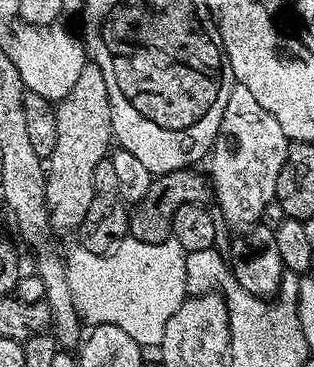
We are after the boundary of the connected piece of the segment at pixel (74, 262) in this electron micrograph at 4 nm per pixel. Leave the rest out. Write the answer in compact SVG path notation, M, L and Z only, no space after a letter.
M127 238L119 242L119 246L115 246L115 250L106 256L89 252L80 246L74 248L70 256L64 257L65 273L74 297L79 298L79 315L82 321L91 320L94 325L111 323L113 326L119 326L145 350L156 349L161 345L163 330L167 330L171 314L175 314L175 310L179 310L181 303L187 299L187 254L183 246L179 246L179 242L172 238L158 244Z

